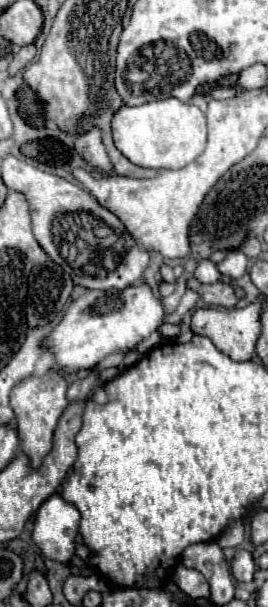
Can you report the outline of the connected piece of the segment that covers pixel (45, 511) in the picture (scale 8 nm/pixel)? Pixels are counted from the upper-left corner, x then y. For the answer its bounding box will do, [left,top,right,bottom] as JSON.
[32,494,80,564]

